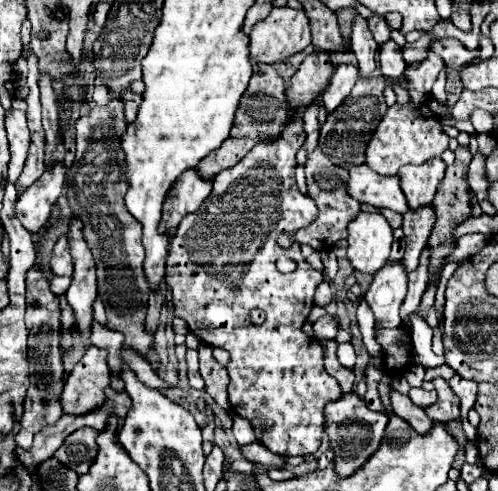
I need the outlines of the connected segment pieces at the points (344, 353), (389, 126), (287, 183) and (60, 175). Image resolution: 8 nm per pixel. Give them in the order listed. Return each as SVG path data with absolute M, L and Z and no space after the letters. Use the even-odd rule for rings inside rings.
M351 342L339 344L339 348L337 348L337 358L339 358L339 362L341 362L345 368L353 368L353 364L355 364L355 350L353 350Z
M429 52L429 56L413 66L411 70L407 70L407 80L409 80L409 94L411 94L411 102L407 106L391 106L387 108L383 120L379 122L379 126L375 128L369 144L367 144L367 160L365 164L383 174L383 176L393 176L397 174L397 170L405 164L421 164L429 158L441 156L441 152L449 146L449 136L443 132L441 122L435 118L435 114L427 108L429 100L431 100L431 86L437 80L437 76L443 70L443 58L437 56L435 52Z
M295 112L295 116L289 116L289 120L285 122L283 132L277 140L257 142L243 160L219 172L213 178L213 190L207 200L195 212L187 214L173 232L165 276L165 282L173 292L175 316L183 318L191 332L201 338L201 342L219 344L231 354L231 364L227 364L227 372L231 378L229 402L233 412L251 422L261 444L285 458L313 454L319 448L325 426L323 408L327 402L341 396L339 382L323 368L323 348L319 340L309 338L301 330L311 310L315 288L323 282L323 274L313 270L305 262L299 250L299 242L293 242L289 248L277 244L277 238L281 234L293 236L299 228L311 224L311 220L317 216L315 202L299 192L293 176L297 164L295 154L303 146L303 140L303 112ZM279 254L295 260L297 270L291 274L281 274L275 268L275 260ZM249 300L251 308L261 308L267 314L267 322L263 322L261 326L253 326L247 318Z
M57 162L53 170L45 170L41 178L37 178L17 200L17 216L21 224L29 232L37 232L49 218L51 208L57 204L59 196L63 194L65 182L65 164Z

